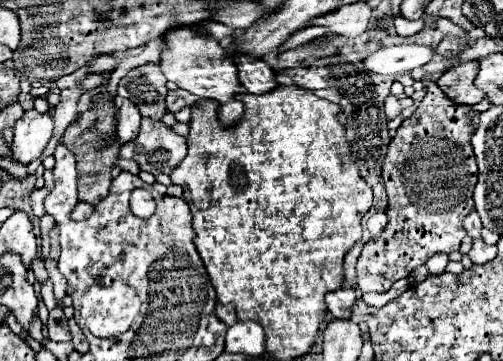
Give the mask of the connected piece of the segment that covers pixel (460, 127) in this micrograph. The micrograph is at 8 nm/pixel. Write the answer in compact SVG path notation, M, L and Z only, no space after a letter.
M435 82L427 84L423 102L411 118L403 120L383 160L381 176L389 196L389 222L377 236L373 236L365 244L361 252L361 258L357 262L357 288L361 292L387 292L395 280L407 278L433 254L449 254L459 250L459 244L467 234L463 228L463 218L473 208L473 188L477 184L477 162L471 148L471 136L475 132L477 120L479 114L473 112L471 106L457 106L447 100L447 96Z

